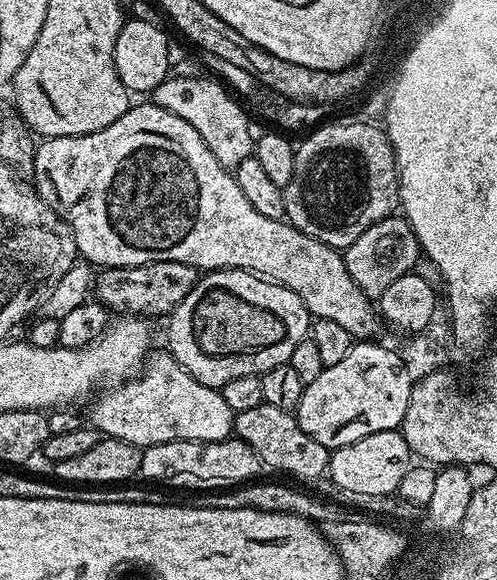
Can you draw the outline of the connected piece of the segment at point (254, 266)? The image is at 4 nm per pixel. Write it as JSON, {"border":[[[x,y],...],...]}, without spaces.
{"border":[[[153,102],[147,104],[136,103],[128,108],[113,126],[105,126],[105,130],[97,130],[93,134],[81,134],[80,136],[48,136],[36,147],[35,150],[35,170],[33,173],[33,184],[41,193],[44,202],[46,202],[53,211],[59,213],[59,217],[73,230],[79,256],[92,266],[98,266],[100,269],[109,268],[135,268],[145,267],[147,263],[155,262],[181,262],[188,263],[198,270],[214,270],[216,268],[243,268],[246,272],[258,272],[264,278],[270,278],[275,283],[293,290],[305,302],[307,311],[315,318],[329,318],[337,322],[340,326],[345,326],[353,338],[371,338],[375,331],[381,325],[380,317],[373,307],[372,297],[367,296],[349,278],[349,270],[343,261],[343,252],[337,248],[330,248],[328,244],[317,242],[317,238],[309,238],[301,230],[297,230],[293,225],[287,223],[286,219],[274,220],[265,218],[265,214],[257,214],[253,210],[253,205],[249,203],[249,198],[241,194],[241,186],[237,186],[234,175],[228,169],[213,158],[213,150],[205,146],[205,138],[185,122],[185,118],[177,118],[169,110],[157,106]]]}

